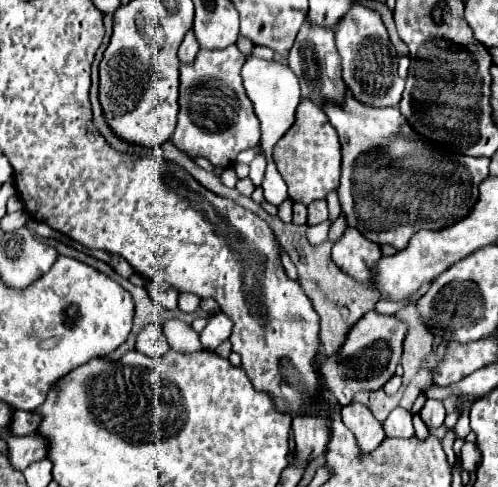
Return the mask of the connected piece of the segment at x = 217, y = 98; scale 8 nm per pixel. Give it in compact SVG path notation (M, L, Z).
M236 45L224 51L204 51L200 49L194 63L180 63L180 97L178 97L178 123L172 135L172 143L196 159L196 155L206 157L216 167L232 167L236 155L244 149L252 149L260 141L260 121L252 111L252 101L248 99L240 69L244 65L244 55Z

